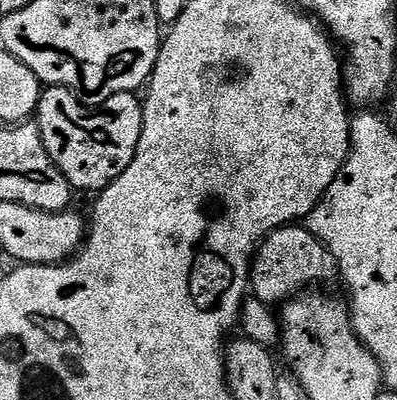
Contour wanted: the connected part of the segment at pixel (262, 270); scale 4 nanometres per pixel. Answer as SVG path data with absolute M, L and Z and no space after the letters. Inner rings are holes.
M290 224L272 230L253 259L251 290L259 299L270 304L284 304L294 294L316 287L317 282L337 278L339 267L329 249L304 225Z

